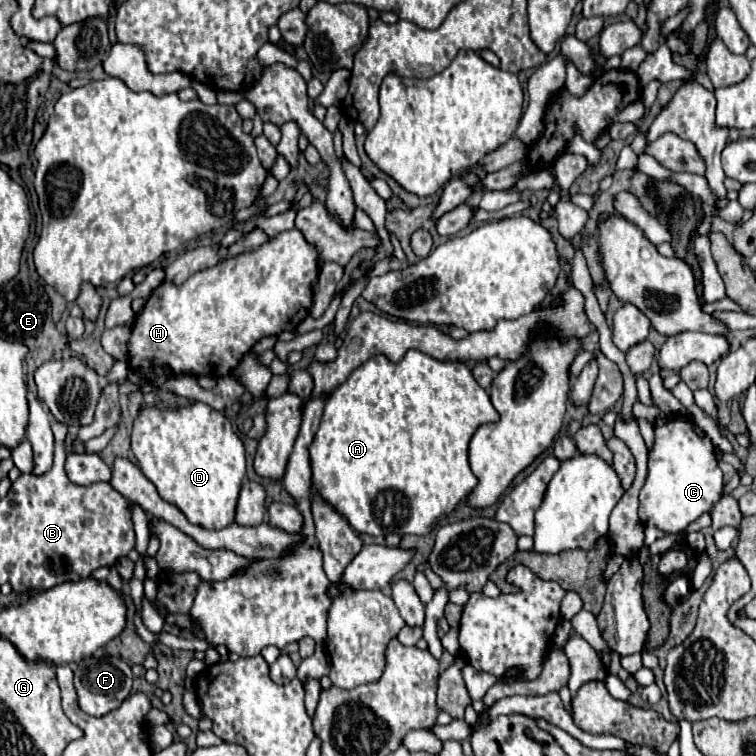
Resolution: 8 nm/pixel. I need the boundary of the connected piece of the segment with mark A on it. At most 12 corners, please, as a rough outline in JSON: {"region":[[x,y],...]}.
{"region":[[370,358],[312,486],[358,534],[426,534],[498,422],[462,362]]}

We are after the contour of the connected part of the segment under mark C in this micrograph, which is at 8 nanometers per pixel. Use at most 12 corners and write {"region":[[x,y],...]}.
{"region":[[656,426],[640,520],[680,534],[722,496],[716,446]]}

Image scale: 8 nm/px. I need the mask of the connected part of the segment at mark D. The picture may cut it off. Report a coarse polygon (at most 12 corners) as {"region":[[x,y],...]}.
{"region":[[204,402],[144,406],[132,452],[190,522],[234,522],[242,440]]}

